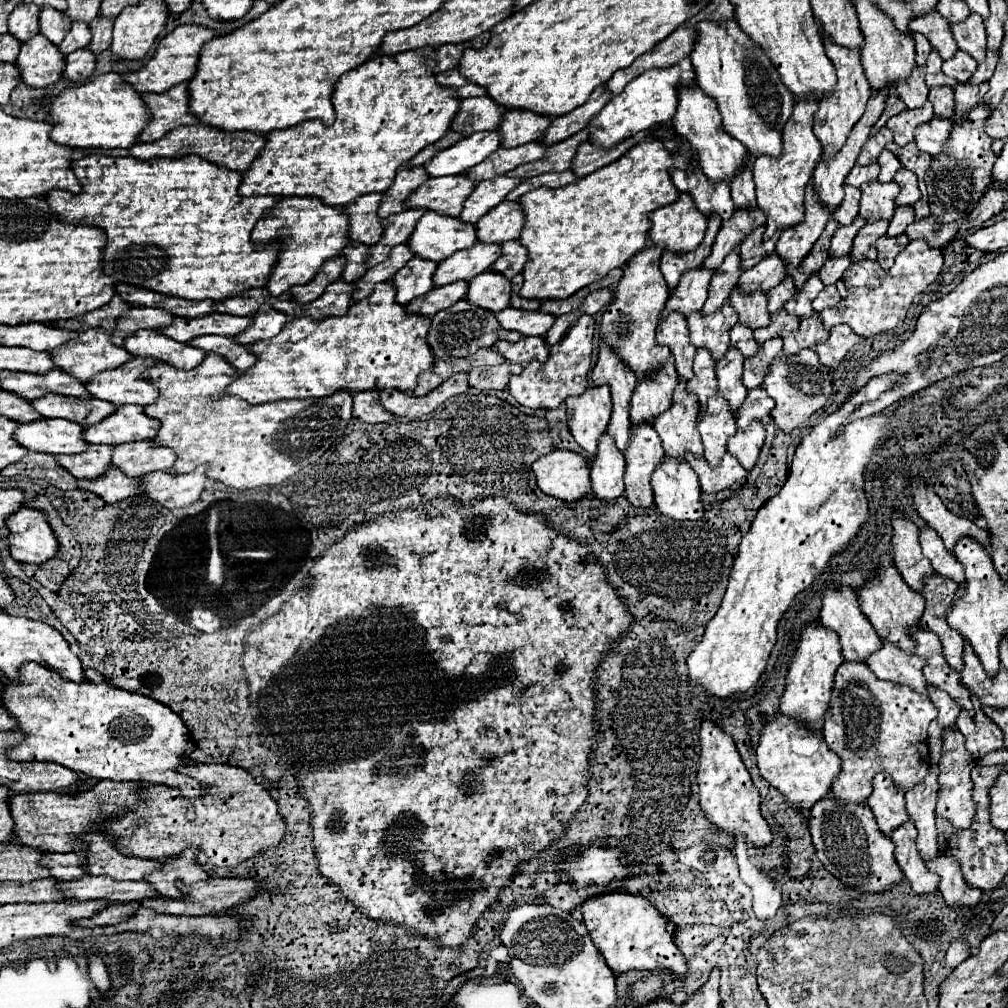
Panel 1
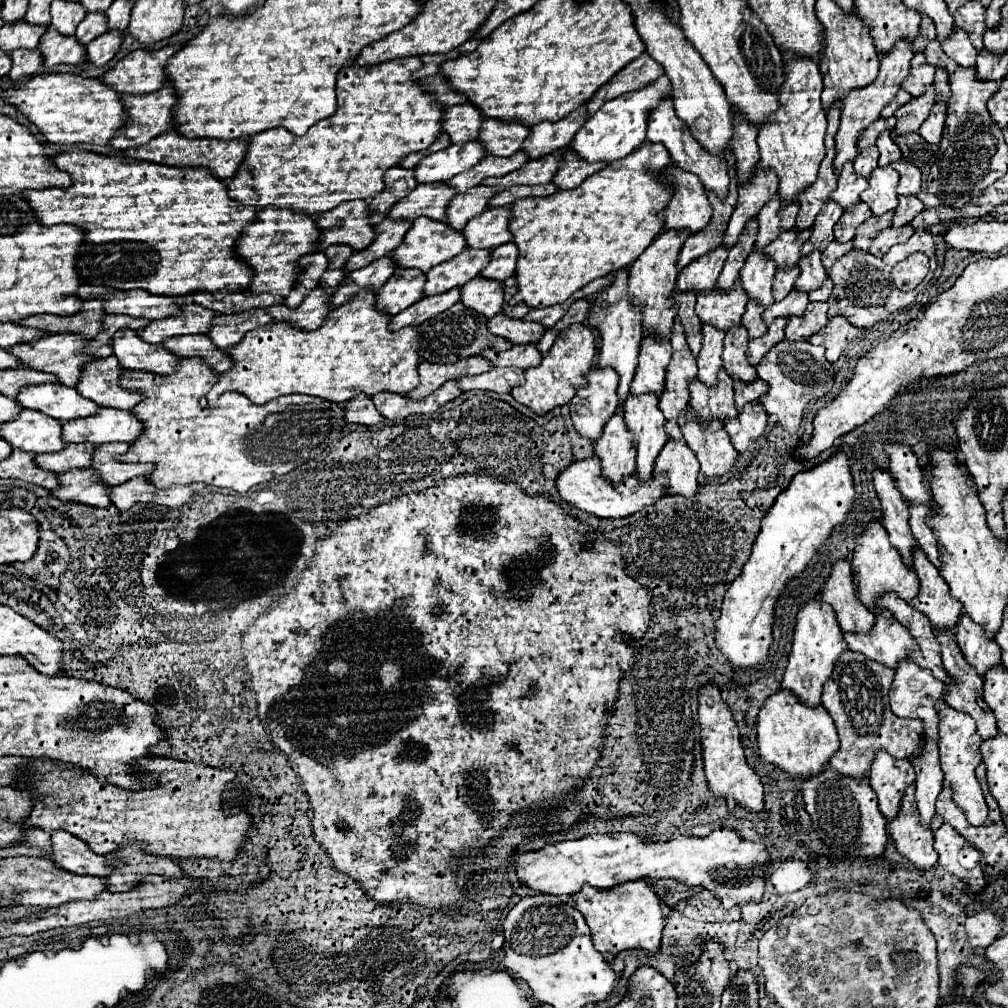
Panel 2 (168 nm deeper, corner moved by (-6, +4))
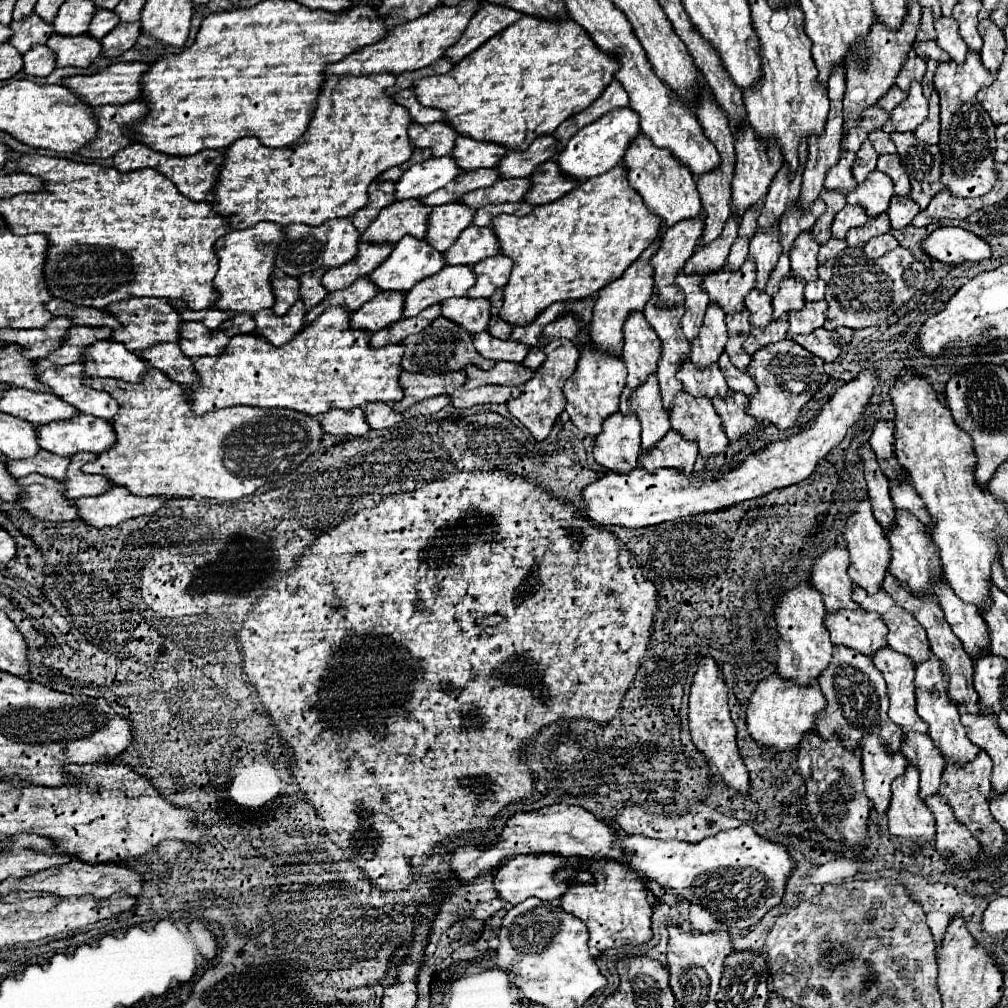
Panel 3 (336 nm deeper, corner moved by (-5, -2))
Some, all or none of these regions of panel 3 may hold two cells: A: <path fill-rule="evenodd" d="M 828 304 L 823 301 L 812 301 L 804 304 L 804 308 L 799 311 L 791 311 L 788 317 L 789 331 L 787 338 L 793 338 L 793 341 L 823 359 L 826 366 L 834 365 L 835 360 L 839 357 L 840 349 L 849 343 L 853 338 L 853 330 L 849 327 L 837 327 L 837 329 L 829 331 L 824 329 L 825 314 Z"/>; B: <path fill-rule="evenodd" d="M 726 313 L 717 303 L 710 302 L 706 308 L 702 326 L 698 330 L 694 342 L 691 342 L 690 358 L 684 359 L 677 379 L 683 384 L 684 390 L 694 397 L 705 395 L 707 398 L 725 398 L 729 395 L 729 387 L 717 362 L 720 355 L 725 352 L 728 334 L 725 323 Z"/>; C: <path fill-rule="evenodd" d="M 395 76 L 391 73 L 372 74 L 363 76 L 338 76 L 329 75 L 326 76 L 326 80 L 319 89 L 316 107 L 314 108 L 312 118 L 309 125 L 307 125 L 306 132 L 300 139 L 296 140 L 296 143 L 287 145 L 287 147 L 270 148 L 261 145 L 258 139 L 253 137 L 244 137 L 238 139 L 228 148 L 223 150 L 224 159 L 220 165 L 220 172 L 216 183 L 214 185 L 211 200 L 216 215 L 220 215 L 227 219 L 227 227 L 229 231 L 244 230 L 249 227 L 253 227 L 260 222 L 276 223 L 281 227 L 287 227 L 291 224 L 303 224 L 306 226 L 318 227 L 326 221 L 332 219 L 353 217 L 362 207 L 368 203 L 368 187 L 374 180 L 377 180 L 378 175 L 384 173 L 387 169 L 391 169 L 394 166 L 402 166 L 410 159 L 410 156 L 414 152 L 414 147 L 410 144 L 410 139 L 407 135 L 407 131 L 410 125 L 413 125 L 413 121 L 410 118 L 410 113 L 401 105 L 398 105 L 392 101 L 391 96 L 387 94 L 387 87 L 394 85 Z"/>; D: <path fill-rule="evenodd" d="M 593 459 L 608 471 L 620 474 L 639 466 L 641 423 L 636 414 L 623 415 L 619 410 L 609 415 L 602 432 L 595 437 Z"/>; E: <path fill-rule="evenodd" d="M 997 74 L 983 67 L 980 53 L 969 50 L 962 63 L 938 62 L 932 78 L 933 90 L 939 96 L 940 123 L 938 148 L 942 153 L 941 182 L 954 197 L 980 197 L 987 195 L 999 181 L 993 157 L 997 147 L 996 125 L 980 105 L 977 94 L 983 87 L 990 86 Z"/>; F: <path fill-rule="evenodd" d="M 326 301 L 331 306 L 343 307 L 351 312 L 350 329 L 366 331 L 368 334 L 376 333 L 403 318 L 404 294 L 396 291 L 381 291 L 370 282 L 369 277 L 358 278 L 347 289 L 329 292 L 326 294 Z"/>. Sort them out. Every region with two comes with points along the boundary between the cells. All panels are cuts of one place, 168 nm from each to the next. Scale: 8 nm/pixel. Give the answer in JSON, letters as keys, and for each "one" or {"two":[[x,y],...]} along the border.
{"A":{"two":[[823,326],[814,328],[807,334],[795,334],[792,337]]},"B":{"two":[[690,358],[695,365],[699,366],[716,363]]},"C":"one","D":"one","E":"one","F":{"two":[[379,290],[372,298],[351,312]]}}

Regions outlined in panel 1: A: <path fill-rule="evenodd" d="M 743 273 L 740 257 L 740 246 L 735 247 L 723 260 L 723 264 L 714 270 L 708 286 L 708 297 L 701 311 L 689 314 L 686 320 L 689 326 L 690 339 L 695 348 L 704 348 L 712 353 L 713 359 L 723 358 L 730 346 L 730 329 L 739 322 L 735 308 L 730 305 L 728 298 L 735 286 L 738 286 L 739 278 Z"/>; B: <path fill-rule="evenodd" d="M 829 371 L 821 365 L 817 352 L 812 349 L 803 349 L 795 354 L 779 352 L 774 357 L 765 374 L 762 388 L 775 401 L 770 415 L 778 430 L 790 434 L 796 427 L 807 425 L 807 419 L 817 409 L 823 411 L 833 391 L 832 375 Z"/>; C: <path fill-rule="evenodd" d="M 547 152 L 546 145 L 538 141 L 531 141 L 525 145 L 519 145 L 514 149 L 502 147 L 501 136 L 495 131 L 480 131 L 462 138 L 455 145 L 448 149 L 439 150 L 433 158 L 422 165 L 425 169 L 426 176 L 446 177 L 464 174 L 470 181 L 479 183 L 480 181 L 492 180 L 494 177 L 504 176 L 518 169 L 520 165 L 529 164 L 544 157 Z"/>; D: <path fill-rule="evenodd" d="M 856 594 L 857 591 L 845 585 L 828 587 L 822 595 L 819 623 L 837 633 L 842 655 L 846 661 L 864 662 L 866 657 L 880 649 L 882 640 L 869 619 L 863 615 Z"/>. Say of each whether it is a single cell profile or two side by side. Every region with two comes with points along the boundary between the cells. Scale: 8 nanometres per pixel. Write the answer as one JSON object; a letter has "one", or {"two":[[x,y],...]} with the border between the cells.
{"A":{"two":[[727,297],[716,310],[712,312],[700,311]]},"B":"one","C":{"two":[[501,147],[482,160],[463,173]]},"D":"one"}

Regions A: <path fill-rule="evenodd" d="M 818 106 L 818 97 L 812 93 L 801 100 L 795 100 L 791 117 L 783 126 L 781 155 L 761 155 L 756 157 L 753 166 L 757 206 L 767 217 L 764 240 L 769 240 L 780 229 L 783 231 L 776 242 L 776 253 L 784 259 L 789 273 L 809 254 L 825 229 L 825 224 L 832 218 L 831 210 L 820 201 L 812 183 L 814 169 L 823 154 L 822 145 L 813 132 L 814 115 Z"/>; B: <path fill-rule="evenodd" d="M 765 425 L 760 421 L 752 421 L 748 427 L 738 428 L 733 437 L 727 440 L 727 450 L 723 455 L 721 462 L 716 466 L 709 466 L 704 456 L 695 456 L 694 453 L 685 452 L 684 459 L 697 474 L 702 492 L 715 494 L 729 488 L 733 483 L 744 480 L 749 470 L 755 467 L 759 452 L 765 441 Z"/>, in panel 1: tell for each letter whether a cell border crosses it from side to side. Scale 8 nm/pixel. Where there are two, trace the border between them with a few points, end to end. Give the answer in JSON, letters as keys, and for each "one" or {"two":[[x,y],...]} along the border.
{"A":{"two":[[811,180],[806,184],[803,197],[804,212],[801,220],[782,230]]},"B":{"two":[[727,452],[731,453],[748,471]]}}

